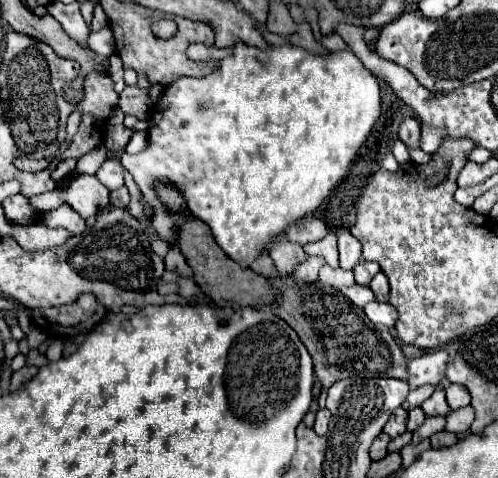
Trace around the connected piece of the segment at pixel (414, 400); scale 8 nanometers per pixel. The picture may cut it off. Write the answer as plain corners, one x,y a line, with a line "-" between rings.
423,385
423,387
419,387
419,389
413,389
409,395
407,395
407,399
405,399
405,403
403,403
403,409
405,411
409,411
409,409
413,409
413,407
419,407
425,399
429,399
429,395
435,391
435,387
431,387
431,385

